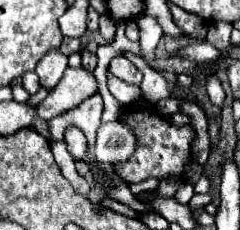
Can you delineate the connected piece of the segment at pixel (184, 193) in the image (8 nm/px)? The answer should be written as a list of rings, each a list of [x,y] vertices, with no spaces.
[[[187,182],[182,183],[174,198],[181,204],[188,204],[194,195],[193,185]]]

